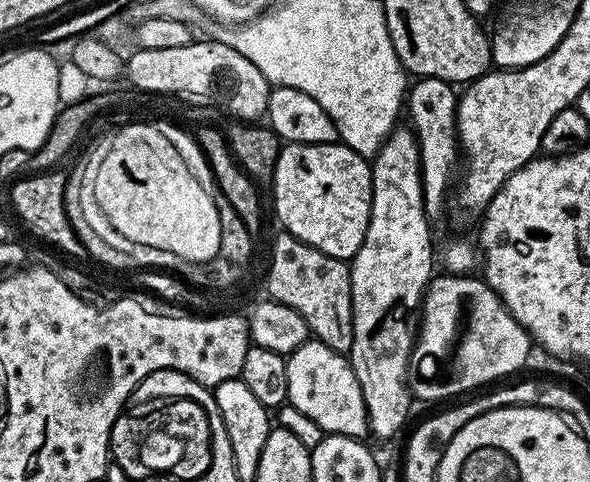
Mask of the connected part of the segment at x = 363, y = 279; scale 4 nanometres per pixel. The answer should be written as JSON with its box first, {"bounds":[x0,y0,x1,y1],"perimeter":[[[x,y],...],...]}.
{"bounds":[350,125,433,439],"perimeter":[[[400,125],[388,134],[384,144],[378,149],[378,153],[371,160],[372,169],[372,204],[370,205],[370,221],[366,229],[366,237],[358,249],[358,253],[350,261],[352,275],[352,301],[353,301],[353,347],[350,352],[350,362],[354,369],[354,377],[358,377],[358,385],[362,385],[362,397],[366,401],[366,413],[368,414],[368,429],[374,436],[380,439],[388,439],[404,423],[408,415],[408,362],[412,356],[412,346],[416,344],[418,334],[418,312],[424,302],[424,292],[428,290],[430,280],[433,278],[432,271],[432,231],[430,220],[424,208],[424,194],[422,193],[422,177],[420,176],[420,146],[416,140],[416,134],[411,126]]]}

